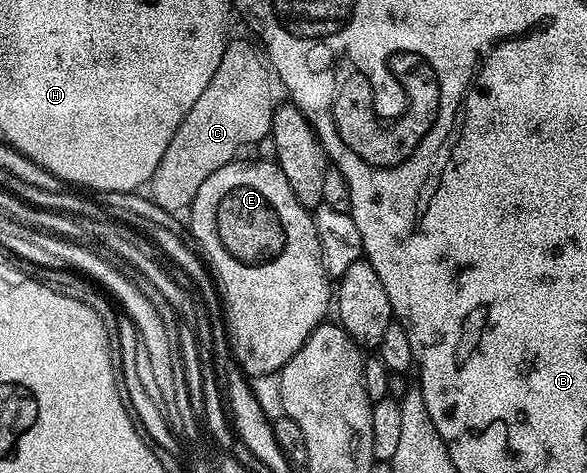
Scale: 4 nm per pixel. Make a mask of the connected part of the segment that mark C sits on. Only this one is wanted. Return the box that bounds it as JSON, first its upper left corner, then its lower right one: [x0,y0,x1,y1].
[149,37,277,216]

